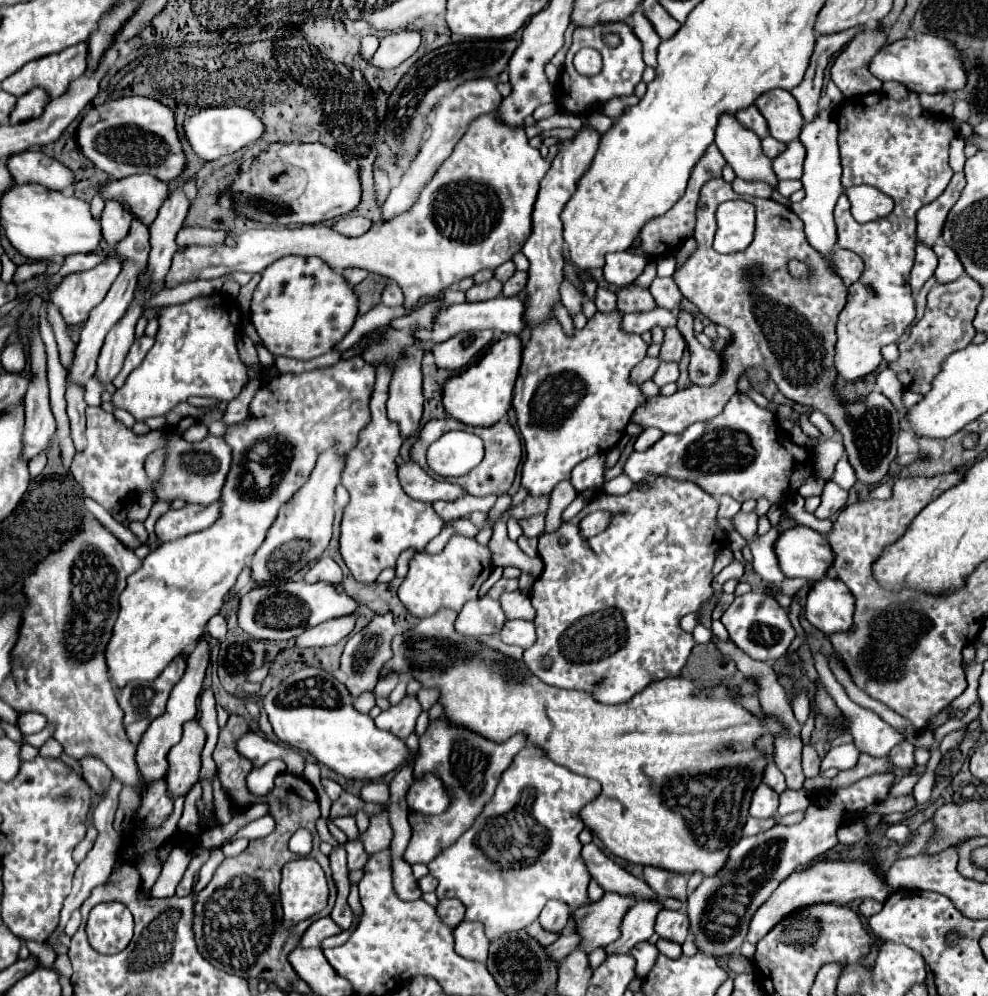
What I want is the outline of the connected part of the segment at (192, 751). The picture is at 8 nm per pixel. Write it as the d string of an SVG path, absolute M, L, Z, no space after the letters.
M196 719L184 725L184 735L178 745L174 745L168 753L168 773L166 783L170 789L170 797L186 797L194 783L198 783L200 773L200 753L206 743L206 733L198 725Z

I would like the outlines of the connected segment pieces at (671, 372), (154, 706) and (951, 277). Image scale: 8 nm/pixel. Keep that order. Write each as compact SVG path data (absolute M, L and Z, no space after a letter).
M662 361L660 367L658 367L658 371L654 373L652 381L660 387L660 385L666 385L666 383L676 381L678 375L680 375L680 371L678 371L678 363L666 363L666 361Z
M174 657L174 661L170 661L170 665L154 681L132 681L130 685L124 685L122 689L116 689L116 699L118 699L118 703L124 711L124 721L122 723L124 723L128 739L134 745L140 743L140 739L142 739L144 731L148 729L148 725L166 711L166 701L170 697L172 685L176 685L182 679L184 671L186 671L186 661L182 657Z
M936 243L932 249L938 255L938 267L933 275L938 283L950 283L950 281L956 281L958 277L966 275L958 255L946 243Z

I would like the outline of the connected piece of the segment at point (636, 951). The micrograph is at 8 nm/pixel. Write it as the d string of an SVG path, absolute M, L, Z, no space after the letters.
M644 941L644 943L638 943L632 949L632 957L636 959L636 975L642 979L652 969L652 965L654 965L654 961L658 957L658 949L656 949L656 945Z

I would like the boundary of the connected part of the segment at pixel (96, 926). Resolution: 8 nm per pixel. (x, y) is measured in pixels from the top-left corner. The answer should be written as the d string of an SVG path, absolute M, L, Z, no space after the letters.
M98 903L90 911L86 925L90 945L104 955L114 955L126 949L132 939L134 921L126 905L120 903Z

